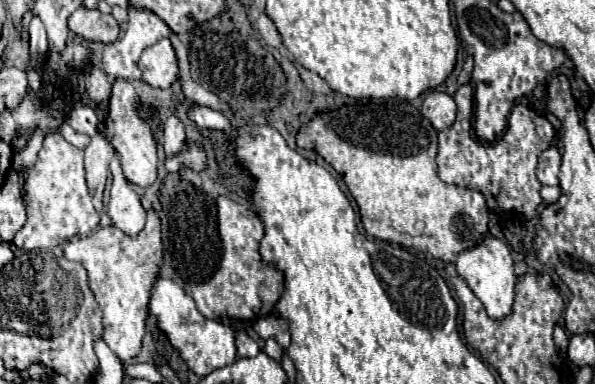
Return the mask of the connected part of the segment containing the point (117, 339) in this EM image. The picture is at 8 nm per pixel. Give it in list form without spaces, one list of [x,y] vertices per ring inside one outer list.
[[[148,211],[146,227],[138,237],[130,239],[116,227],[102,227],[88,237],[72,239],[64,247],[64,257],[68,261],[78,261],[86,267],[90,289],[102,309],[102,339],[124,363],[134,359],[140,353],[144,325],[148,315],[148,299],[152,281],[158,277],[160,259],[162,259],[162,241],[160,241],[160,219],[154,211]]]

